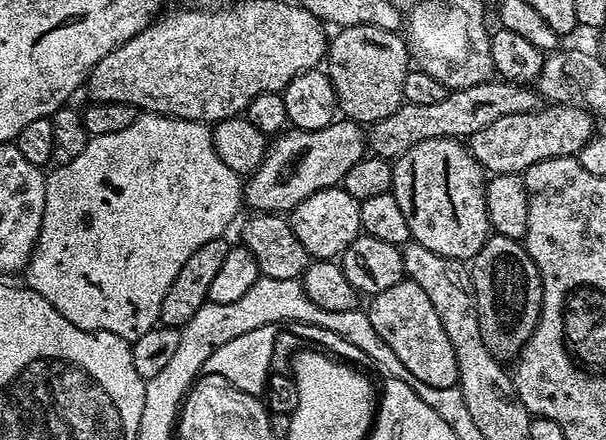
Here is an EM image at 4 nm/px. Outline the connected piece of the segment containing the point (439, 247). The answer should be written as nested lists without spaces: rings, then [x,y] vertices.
[[[453,136],[444,138],[428,138],[428,142],[420,142],[412,146],[402,156],[393,161],[394,187],[392,189],[396,202],[400,202],[400,211],[404,214],[404,222],[408,222],[408,230],[413,243],[428,246],[436,254],[444,258],[452,258],[469,262],[484,246],[487,236],[491,235],[490,219],[486,213],[486,181],[487,173],[478,165],[469,147],[461,139]]]

